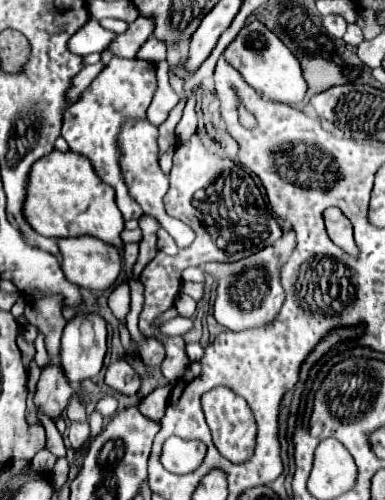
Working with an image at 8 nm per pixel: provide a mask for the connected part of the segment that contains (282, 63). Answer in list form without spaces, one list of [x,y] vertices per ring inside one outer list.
[[[252,21],[242,27],[236,39],[226,47],[224,59],[244,77],[244,81],[257,90],[263,99],[270,97],[274,101],[282,101],[288,105],[300,103],[306,95],[306,81],[302,77],[302,69],[296,57],[282,45],[282,41],[260,21]]]

